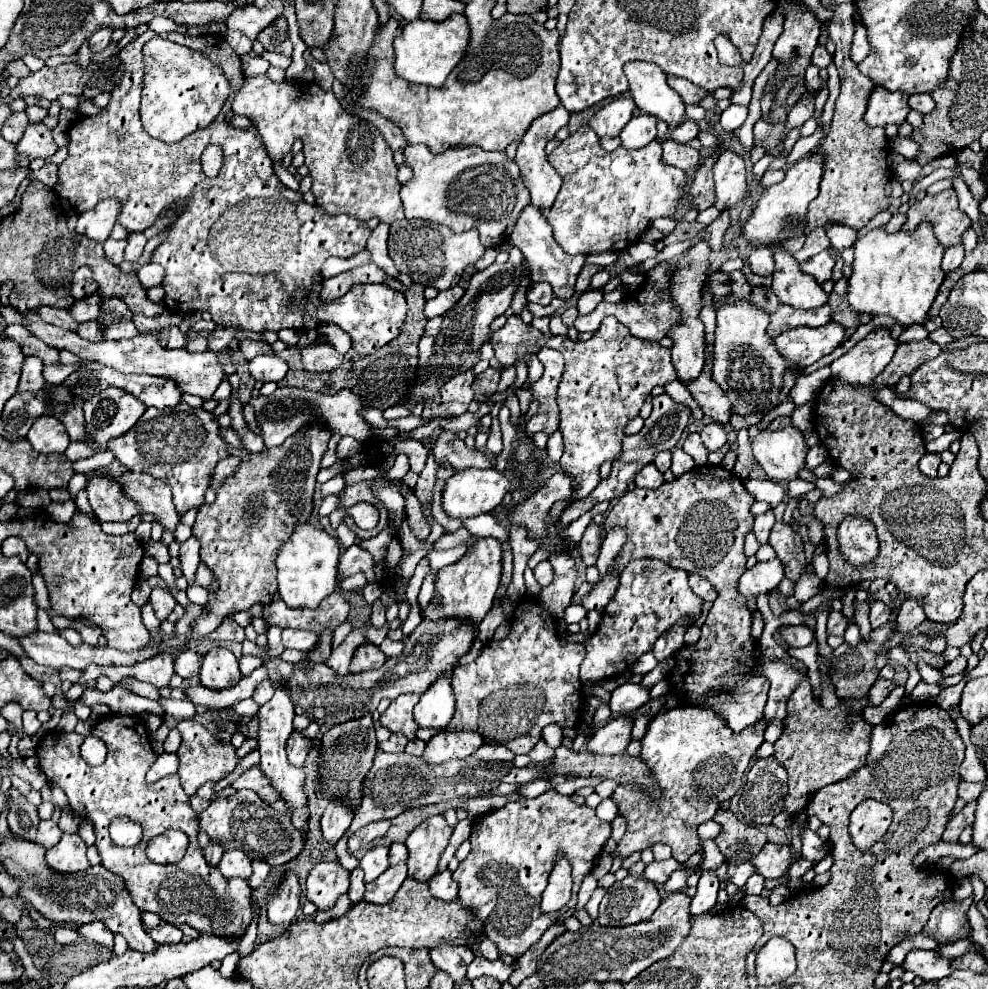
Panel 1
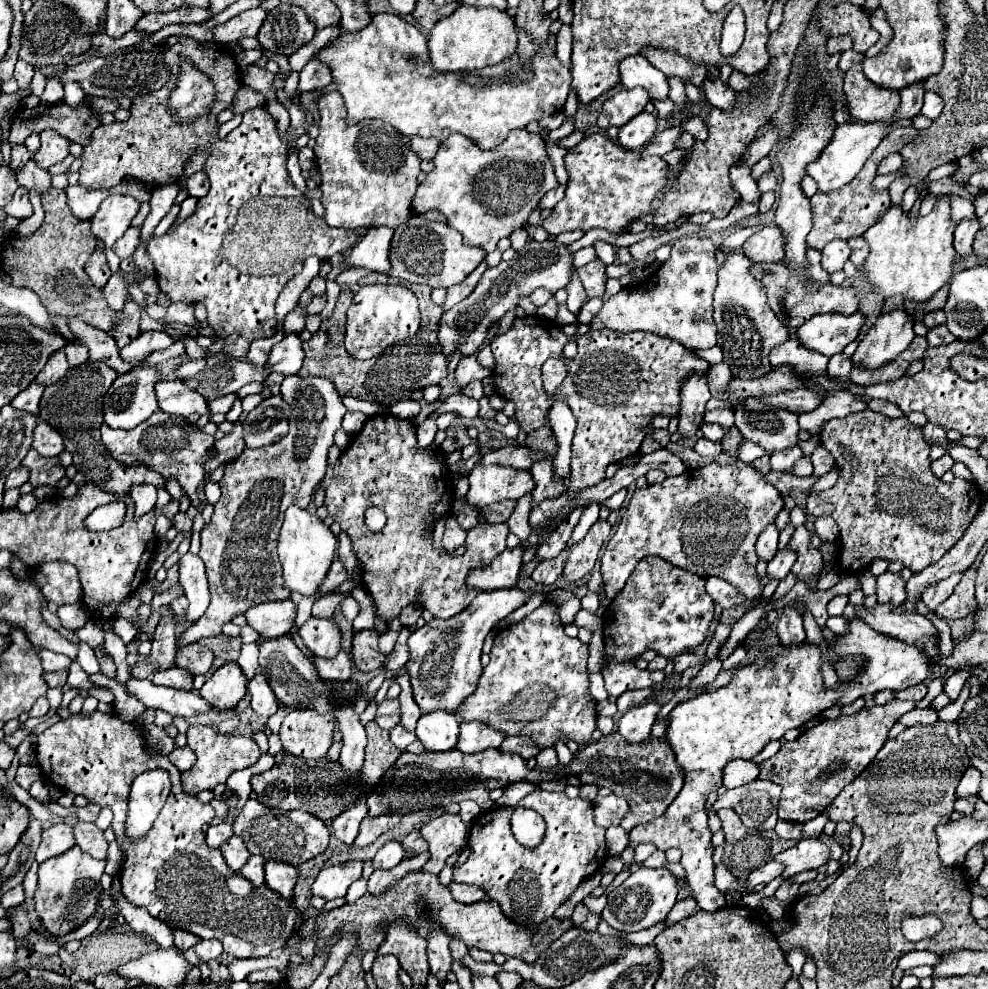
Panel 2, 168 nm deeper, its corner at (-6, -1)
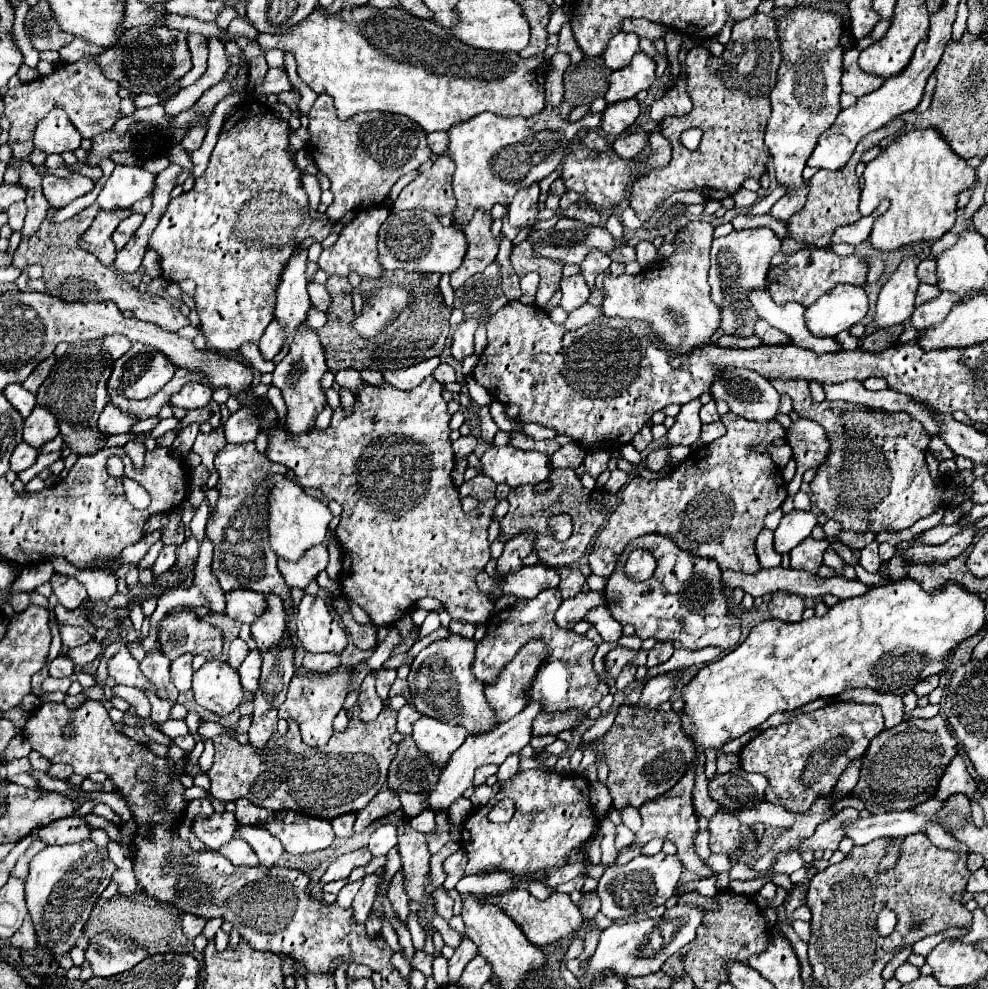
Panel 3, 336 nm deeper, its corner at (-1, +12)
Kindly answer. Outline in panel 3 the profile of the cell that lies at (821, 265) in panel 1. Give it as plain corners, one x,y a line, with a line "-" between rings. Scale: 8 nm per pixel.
883,200
871,216
863,216
863,218
861,218
861,220
857,220
855,224
849,224
849,226
841,226
841,228
837,228
837,230
835,230
835,234
833,234
831,244
847,242
847,244
857,246
857,244
865,242
865,240
869,238
871,230
873,230
875,220
877,220
881,214
885,214
885,212
887,212
887,208
889,208
889,200

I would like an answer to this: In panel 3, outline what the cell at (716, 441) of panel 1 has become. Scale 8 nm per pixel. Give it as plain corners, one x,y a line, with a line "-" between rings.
711,400
711,402
707,402
707,404
701,406
701,422
703,422
703,424
711,424
711,422
715,422
715,420
719,420
719,414
717,414
715,400

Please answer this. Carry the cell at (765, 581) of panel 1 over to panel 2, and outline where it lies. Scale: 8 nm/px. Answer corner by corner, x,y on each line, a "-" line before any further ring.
780,549
780,551
768,561
768,569
766,569
766,571
768,571
768,577
782,581
782,579
790,573
790,569
792,569
792,565
794,565
794,559
796,559
796,555
794,555
792,551

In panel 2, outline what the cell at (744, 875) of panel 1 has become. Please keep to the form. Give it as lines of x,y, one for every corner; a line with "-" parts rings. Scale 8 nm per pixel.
768,861
764,867
758,867
758,869
754,869
750,875
748,875
748,881
746,881
746,887
748,889
754,889
756,885
760,885
760,883
768,883
768,881
772,881
774,877
780,877
780,873
782,873
782,865
778,865
776,861

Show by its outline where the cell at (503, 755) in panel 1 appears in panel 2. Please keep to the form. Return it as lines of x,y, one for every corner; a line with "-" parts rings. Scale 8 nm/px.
506,737
502,741
502,745
498,747
502,753
516,753
520,755
522,759
530,759
530,757
536,757
536,753
540,749
536,749
536,745
532,745
532,741
528,741
526,737

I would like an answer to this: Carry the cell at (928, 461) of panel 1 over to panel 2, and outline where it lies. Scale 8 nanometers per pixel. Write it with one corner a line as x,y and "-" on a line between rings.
944,455
944,457
936,459
936,461
932,461
932,473
940,479
952,465
954,465
954,459
950,455

